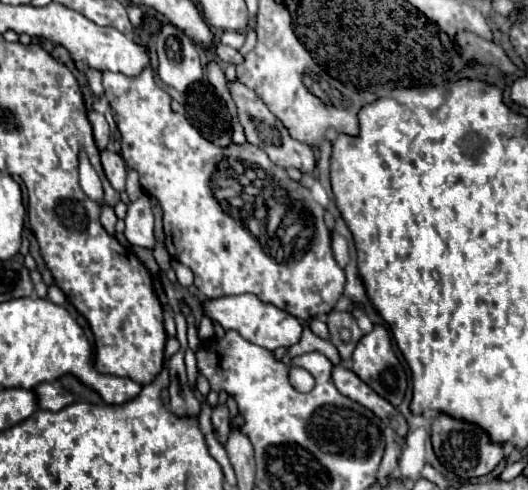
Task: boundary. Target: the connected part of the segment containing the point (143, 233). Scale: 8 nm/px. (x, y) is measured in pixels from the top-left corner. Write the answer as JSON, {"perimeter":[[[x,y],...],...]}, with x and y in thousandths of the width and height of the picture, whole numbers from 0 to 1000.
{"perimeter":[[[229,394],[229,410],[241,418],[241,439],[237,439],[241,492],[248,500],[286,508],[294,500],[294,484],[290,484],[290,431],[284,402],[271,396],[271,402],[244,410],[241,394]]]}

